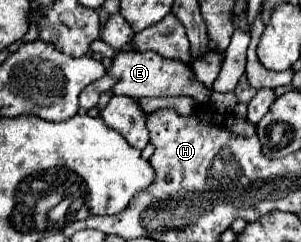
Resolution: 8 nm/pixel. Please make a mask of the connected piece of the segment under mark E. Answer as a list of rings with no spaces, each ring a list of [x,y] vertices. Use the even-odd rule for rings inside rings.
[[[121,51],[115,55],[109,75],[117,79],[113,93],[127,95],[127,97],[193,97],[197,103],[207,103],[211,91],[207,91],[193,75],[191,65],[165,59],[153,51],[135,53],[135,51]]]

